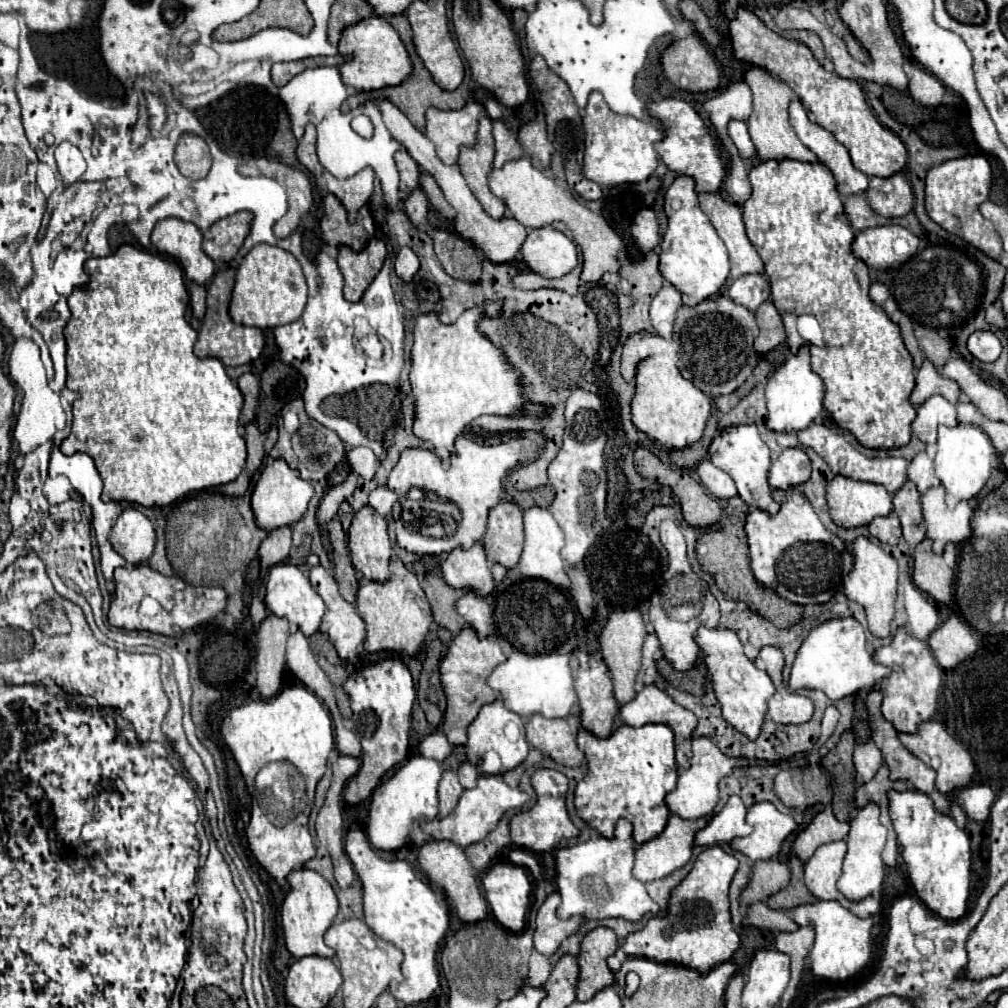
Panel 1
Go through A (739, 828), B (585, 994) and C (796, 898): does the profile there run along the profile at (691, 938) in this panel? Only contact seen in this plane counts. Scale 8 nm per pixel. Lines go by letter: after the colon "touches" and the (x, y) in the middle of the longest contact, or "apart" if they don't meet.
A: touches (712, 845)
B: touches (607, 964)
C: apart

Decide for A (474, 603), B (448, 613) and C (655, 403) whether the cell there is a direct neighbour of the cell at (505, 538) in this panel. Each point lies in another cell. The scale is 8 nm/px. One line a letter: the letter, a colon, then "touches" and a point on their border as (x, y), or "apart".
A: apart
B: apart
C: apart

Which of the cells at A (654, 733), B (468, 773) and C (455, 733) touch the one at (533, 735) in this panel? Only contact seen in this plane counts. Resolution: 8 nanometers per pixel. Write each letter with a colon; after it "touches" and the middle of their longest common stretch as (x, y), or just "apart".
A: touches (580, 748)
B: apart
C: apart

